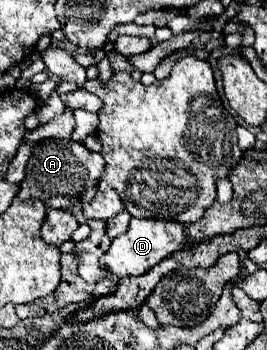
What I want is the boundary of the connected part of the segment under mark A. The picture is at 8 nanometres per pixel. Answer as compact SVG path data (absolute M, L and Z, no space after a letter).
M48 139L34 145L26 169L26 179L20 183L18 197L40 199L42 203L46 203L46 207L54 209L70 209L76 201L80 201L84 189L90 189L98 183L102 173L104 173L104 159L98 153L88 151L82 143Z

